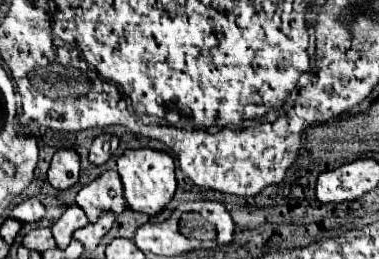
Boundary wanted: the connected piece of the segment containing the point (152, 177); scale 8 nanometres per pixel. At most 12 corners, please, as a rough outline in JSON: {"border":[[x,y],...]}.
{"border":[[149,148],[117,158],[131,210],[155,216],[173,200],[169,154]]}

